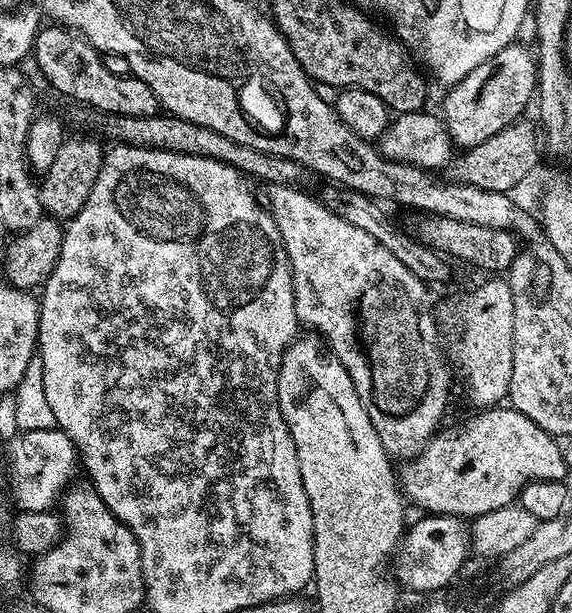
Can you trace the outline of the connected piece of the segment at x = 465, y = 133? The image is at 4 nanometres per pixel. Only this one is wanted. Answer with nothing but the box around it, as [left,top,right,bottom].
[441,45,538,149]

